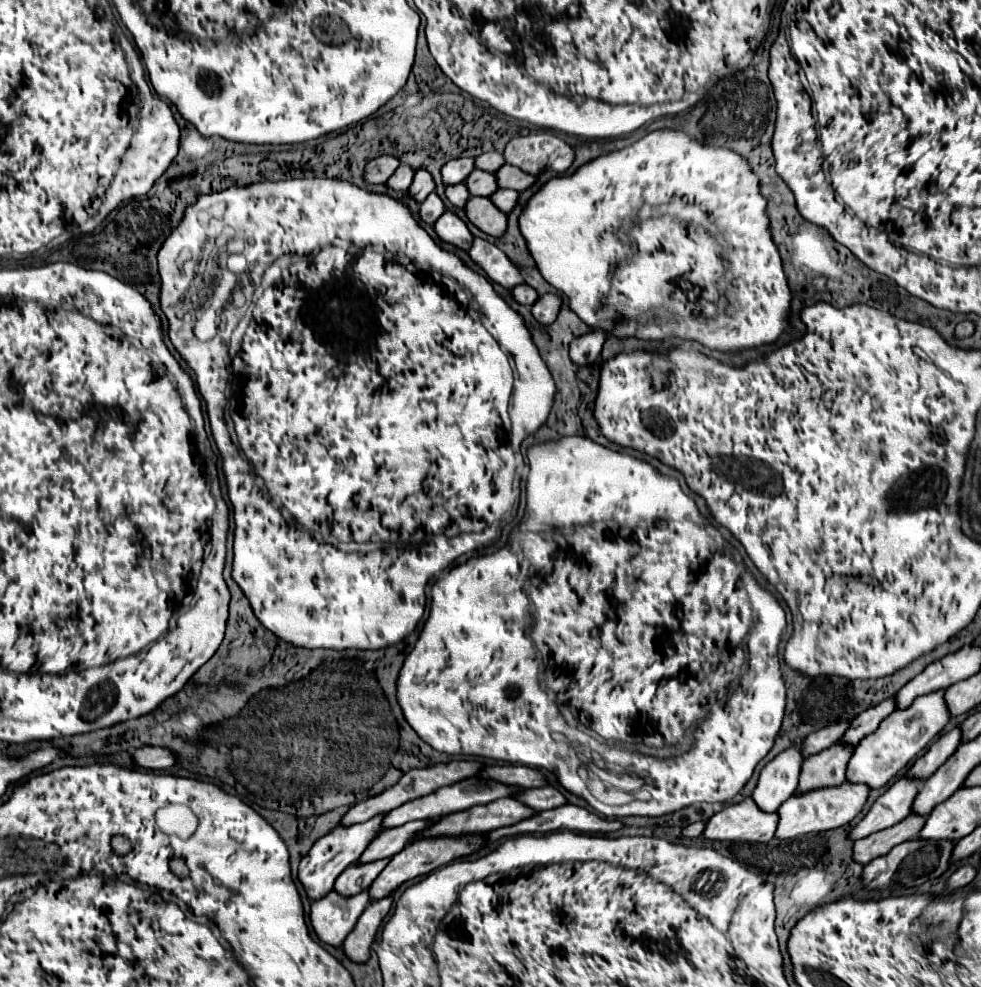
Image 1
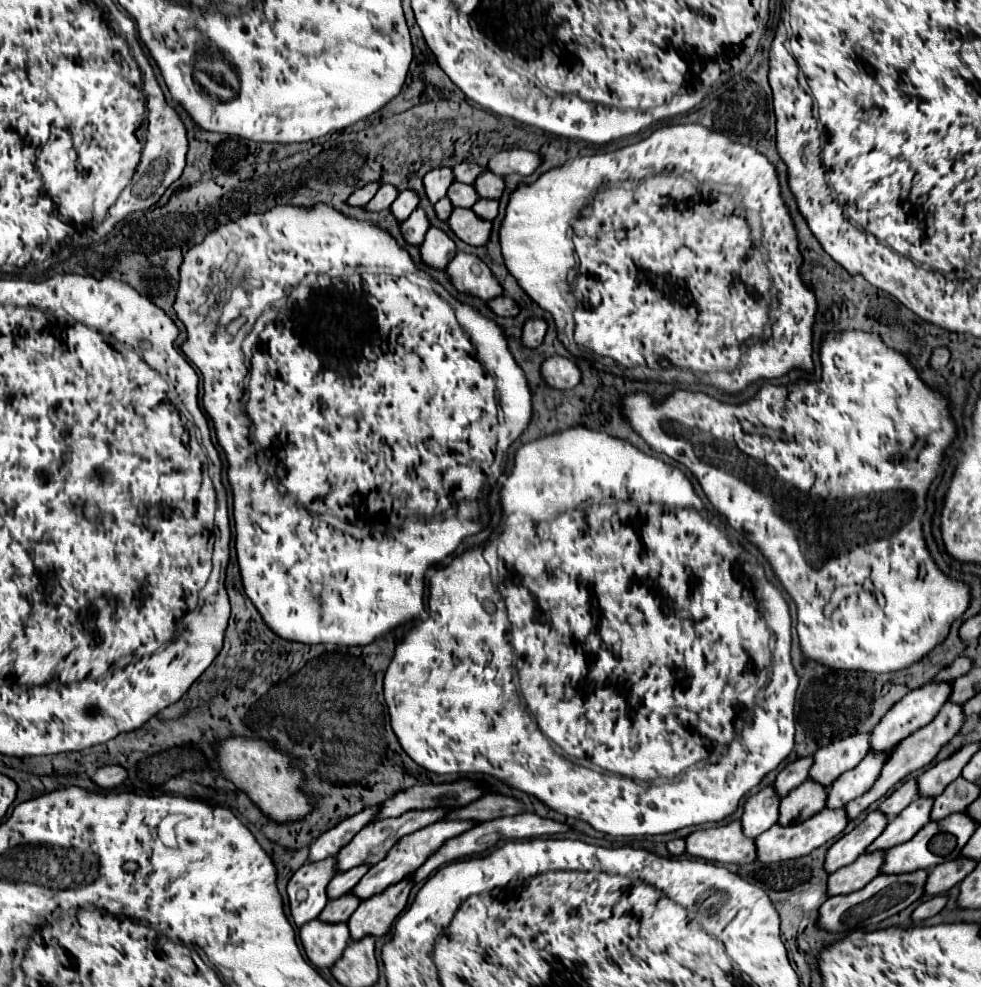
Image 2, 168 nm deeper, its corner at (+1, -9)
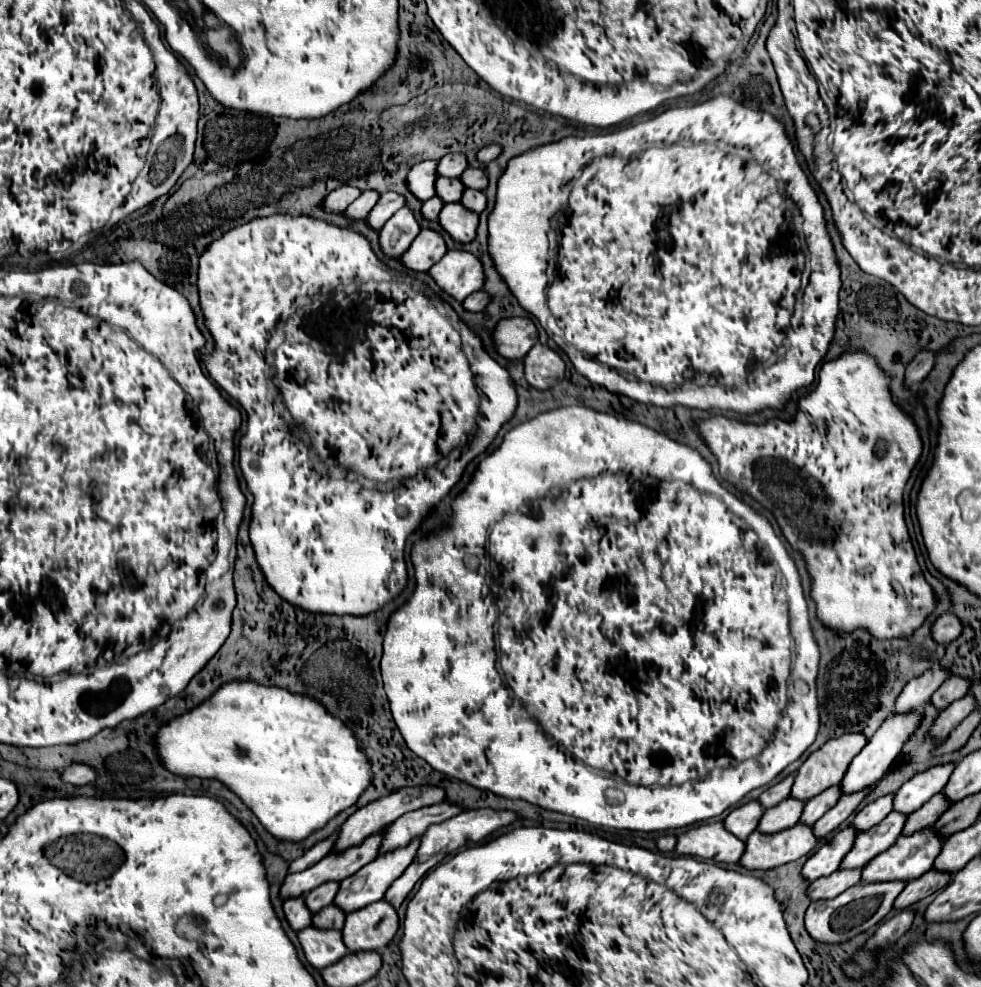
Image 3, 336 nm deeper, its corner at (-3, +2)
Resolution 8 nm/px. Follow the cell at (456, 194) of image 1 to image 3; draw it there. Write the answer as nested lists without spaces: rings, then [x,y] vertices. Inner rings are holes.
[[[434,196],[434,198],[430,198],[430,200],[424,202],[422,214],[424,214],[428,220],[436,220],[438,214],[440,214],[440,210],[442,210],[442,206],[444,206],[444,202],[442,202],[438,196]]]

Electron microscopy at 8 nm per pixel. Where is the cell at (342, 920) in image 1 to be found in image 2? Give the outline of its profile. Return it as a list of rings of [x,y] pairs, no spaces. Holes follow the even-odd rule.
[[[318,919],[300,927],[300,943],[310,963],[318,969],[332,967],[344,953],[350,931],[346,923],[320,923]]]

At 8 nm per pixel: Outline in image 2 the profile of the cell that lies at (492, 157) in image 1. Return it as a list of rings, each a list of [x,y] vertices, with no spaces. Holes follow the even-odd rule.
[[[460,163],[452,171],[454,171],[454,181],[468,183],[468,185],[472,185],[474,179],[482,173],[482,169],[476,163]]]

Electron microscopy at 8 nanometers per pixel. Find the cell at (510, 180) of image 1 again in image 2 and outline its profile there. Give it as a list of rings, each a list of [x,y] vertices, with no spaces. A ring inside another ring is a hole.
[[[484,171],[476,181],[474,181],[474,189],[478,193],[478,197],[486,197],[486,199],[500,199],[502,191],[504,191],[504,181],[498,175],[492,175],[490,171]]]

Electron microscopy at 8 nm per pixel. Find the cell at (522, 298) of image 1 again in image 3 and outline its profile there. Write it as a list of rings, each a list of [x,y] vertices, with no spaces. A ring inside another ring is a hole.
[[[484,290],[474,292],[472,296],[468,296],[468,298],[464,300],[464,308],[470,310],[470,312],[480,312],[480,310],[484,310],[488,304],[490,304],[490,296],[488,296],[488,292],[484,292]]]

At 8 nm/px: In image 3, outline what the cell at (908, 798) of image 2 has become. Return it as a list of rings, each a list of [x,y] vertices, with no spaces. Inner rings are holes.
[[[894,794],[882,796],[882,798],[878,798],[876,802],[864,806],[864,808],[856,814],[852,826],[854,826],[858,832],[864,832],[864,830],[872,828],[874,824],[882,822],[884,816],[888,816],[888,814],[892,812],[892,796],[894,796]]]

